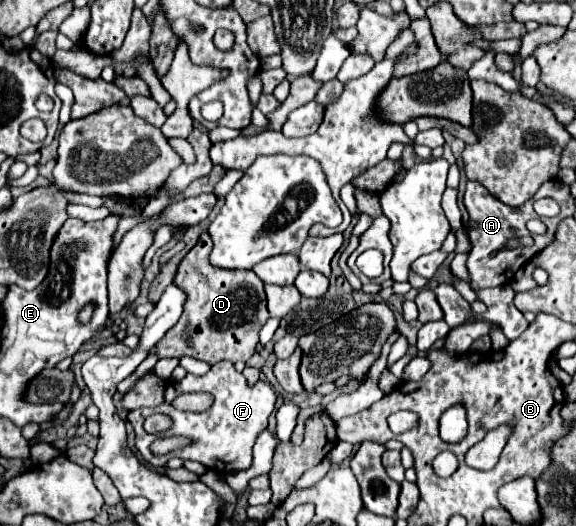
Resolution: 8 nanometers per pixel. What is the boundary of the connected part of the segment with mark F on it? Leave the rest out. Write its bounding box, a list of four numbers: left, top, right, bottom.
[128,361,276,471]

